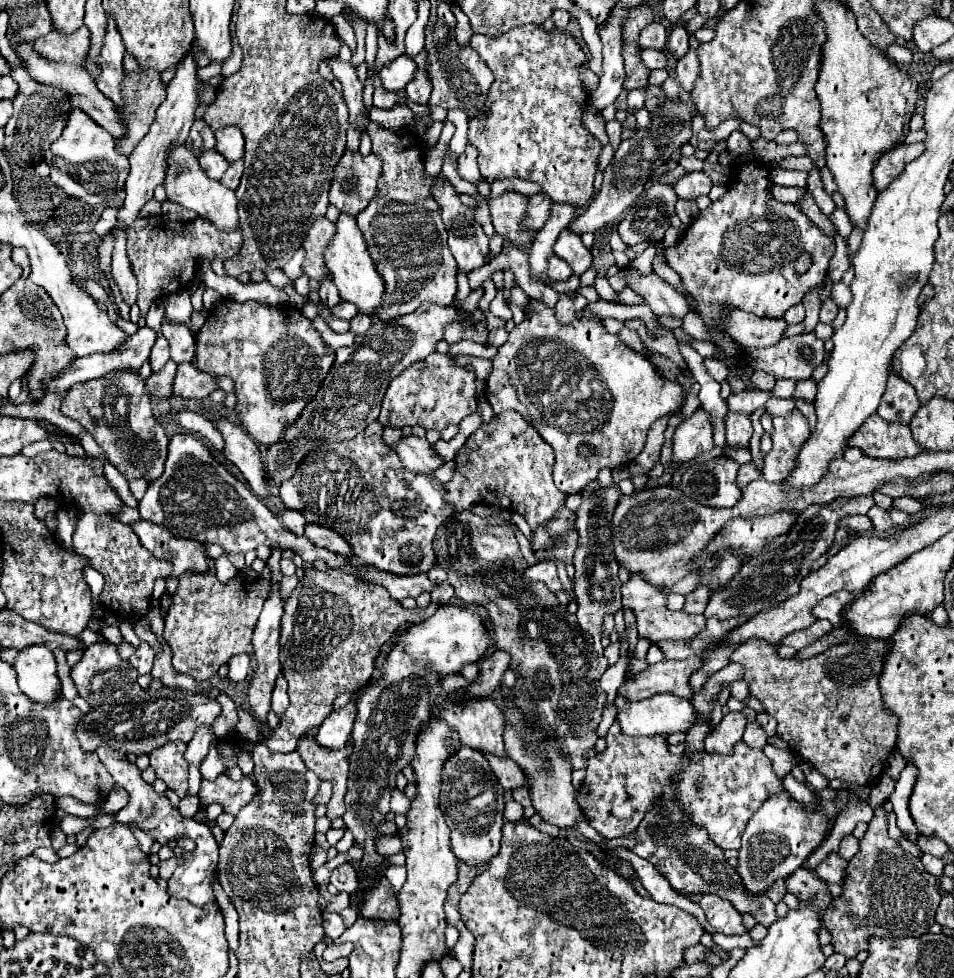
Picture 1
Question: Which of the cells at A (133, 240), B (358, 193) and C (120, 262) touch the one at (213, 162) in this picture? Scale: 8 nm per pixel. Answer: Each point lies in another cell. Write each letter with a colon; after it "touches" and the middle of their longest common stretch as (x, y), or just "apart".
A: apart
B: apart
C: apart

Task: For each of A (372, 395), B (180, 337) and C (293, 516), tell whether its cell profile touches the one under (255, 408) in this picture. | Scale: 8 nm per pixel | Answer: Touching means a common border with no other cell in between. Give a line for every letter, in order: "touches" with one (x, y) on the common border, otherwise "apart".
A: touches (305, 405)
B: touches (195, 343)
C: apart

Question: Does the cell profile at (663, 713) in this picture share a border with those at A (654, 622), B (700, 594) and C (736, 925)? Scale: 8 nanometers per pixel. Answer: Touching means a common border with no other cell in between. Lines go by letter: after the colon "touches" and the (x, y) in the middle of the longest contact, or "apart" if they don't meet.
A: apart
B: apart
C: apart

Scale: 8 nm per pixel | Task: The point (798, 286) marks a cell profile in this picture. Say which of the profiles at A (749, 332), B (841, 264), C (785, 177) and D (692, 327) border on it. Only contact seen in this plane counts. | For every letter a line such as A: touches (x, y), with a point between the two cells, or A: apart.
A: touches (744, 311)
B: touches (833, 254)
C: touches (768, 176)
D: touches (705, 325)

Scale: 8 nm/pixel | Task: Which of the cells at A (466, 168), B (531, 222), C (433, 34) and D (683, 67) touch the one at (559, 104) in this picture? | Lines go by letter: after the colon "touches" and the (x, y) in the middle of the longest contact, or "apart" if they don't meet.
A: touches (477, 161)
B: touches (548, 196)
C: touches (492, 73)
D: apart

